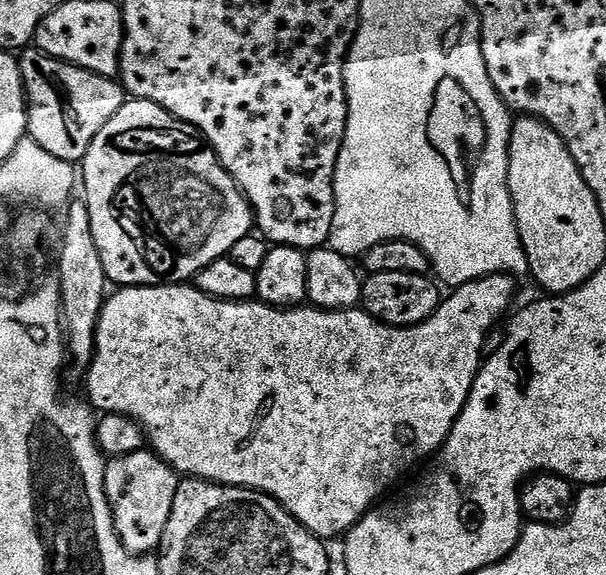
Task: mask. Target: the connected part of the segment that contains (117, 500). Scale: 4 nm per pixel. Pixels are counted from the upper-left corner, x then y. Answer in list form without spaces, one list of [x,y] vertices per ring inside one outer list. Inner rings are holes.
[[[141,450],[134,454],[111,457],[104,465],[104,489],[106,498],[112,507],[112,517],[120,535],[120,541],[128,552],[135,556],[147,556],[155,553],[160,547],[160,539],[166,530],[166,522],[170,522],[170,514],[174,506],[174,494],[178,494],[181,477],[176,469],[172,468],[151,450]]]

